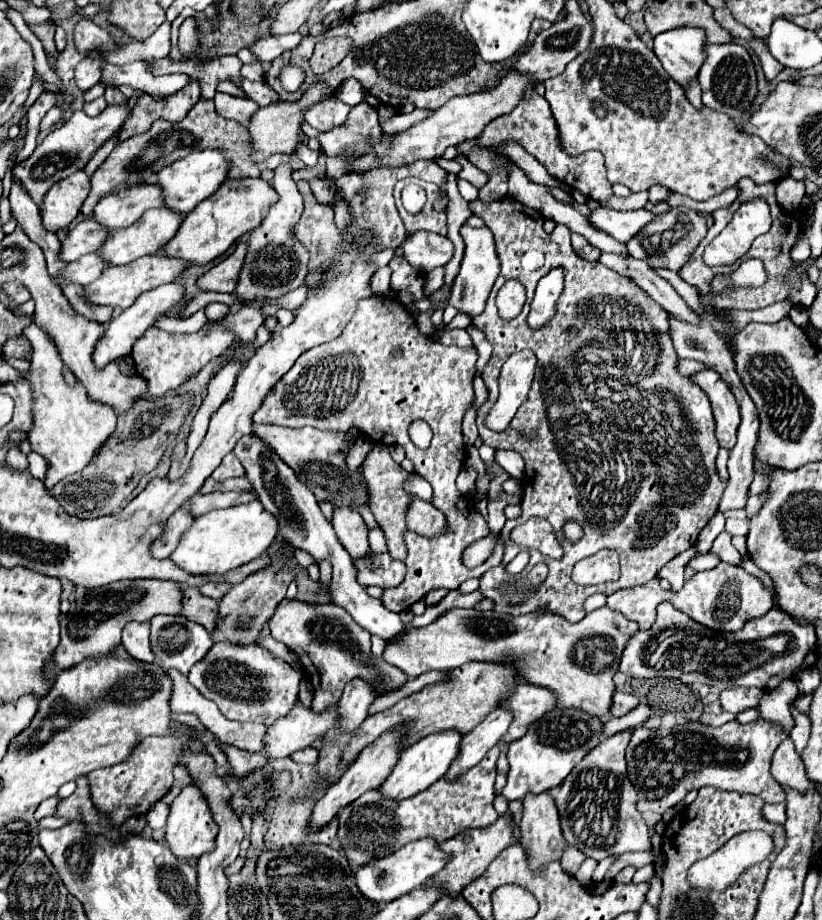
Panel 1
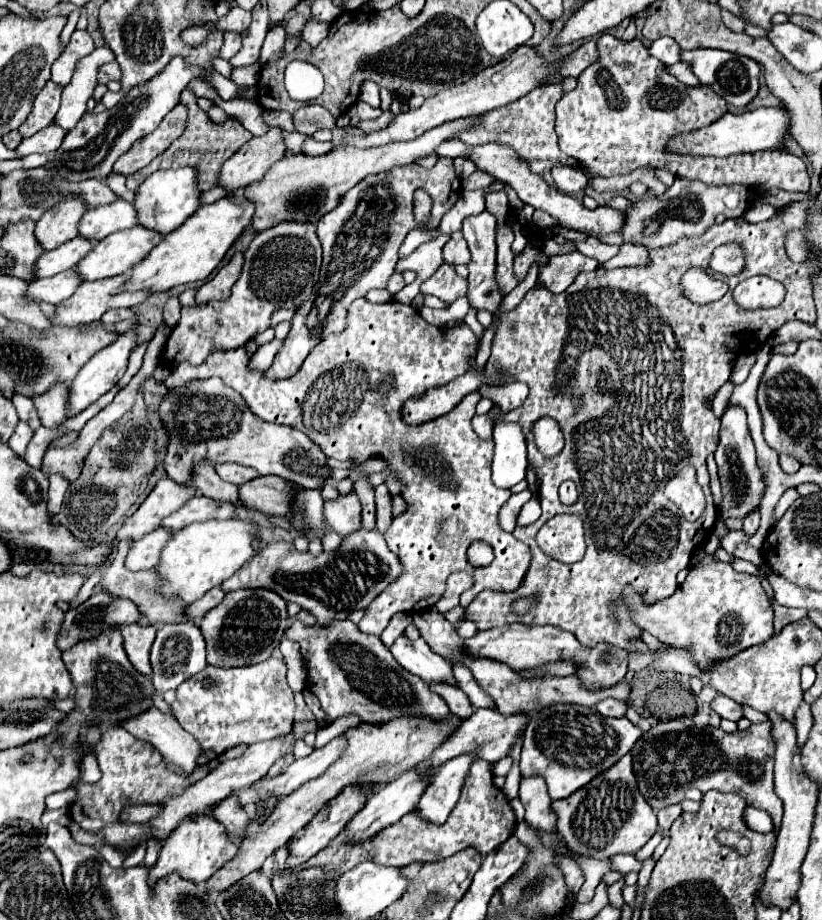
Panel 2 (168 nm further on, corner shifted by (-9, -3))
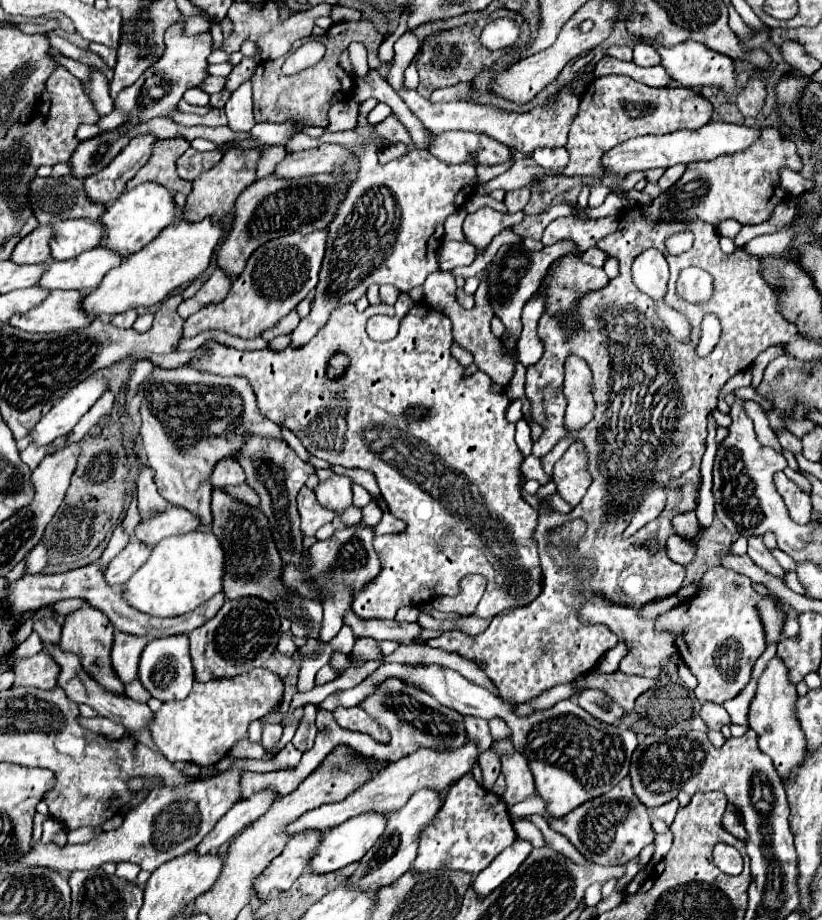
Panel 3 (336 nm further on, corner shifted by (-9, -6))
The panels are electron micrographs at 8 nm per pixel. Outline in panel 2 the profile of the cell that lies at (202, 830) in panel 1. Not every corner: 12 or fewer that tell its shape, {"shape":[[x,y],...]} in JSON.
{"shape":[[211,816],[185,818],[163,844],[151,882],[177,870],[203,882],[239,849]]}

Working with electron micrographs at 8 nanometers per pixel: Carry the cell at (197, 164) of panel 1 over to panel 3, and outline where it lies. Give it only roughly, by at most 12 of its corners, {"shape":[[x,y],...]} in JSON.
{"shape":[[143,183],[107,205],[101,247],[121,257],[175,217],[173,193]]}

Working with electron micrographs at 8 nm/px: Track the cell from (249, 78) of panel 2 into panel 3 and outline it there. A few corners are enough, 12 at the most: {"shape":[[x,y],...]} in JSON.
{"shape":[[207,77],[199,89],[207,95],[223,91],[223,77]]}

